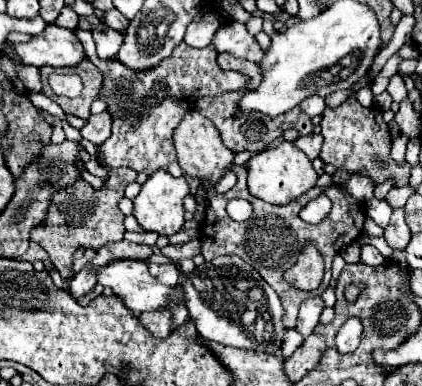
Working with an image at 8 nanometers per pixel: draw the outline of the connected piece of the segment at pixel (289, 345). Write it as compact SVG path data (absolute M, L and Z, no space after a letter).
M285 328L285 334L283 334L283 348L281 348L281 356L283 358L287 358L287 356L291 356L295 350L297 350L297 346L303 342L303 338L299 336L299 332L295 332L295 330L291 330L291 328Z

